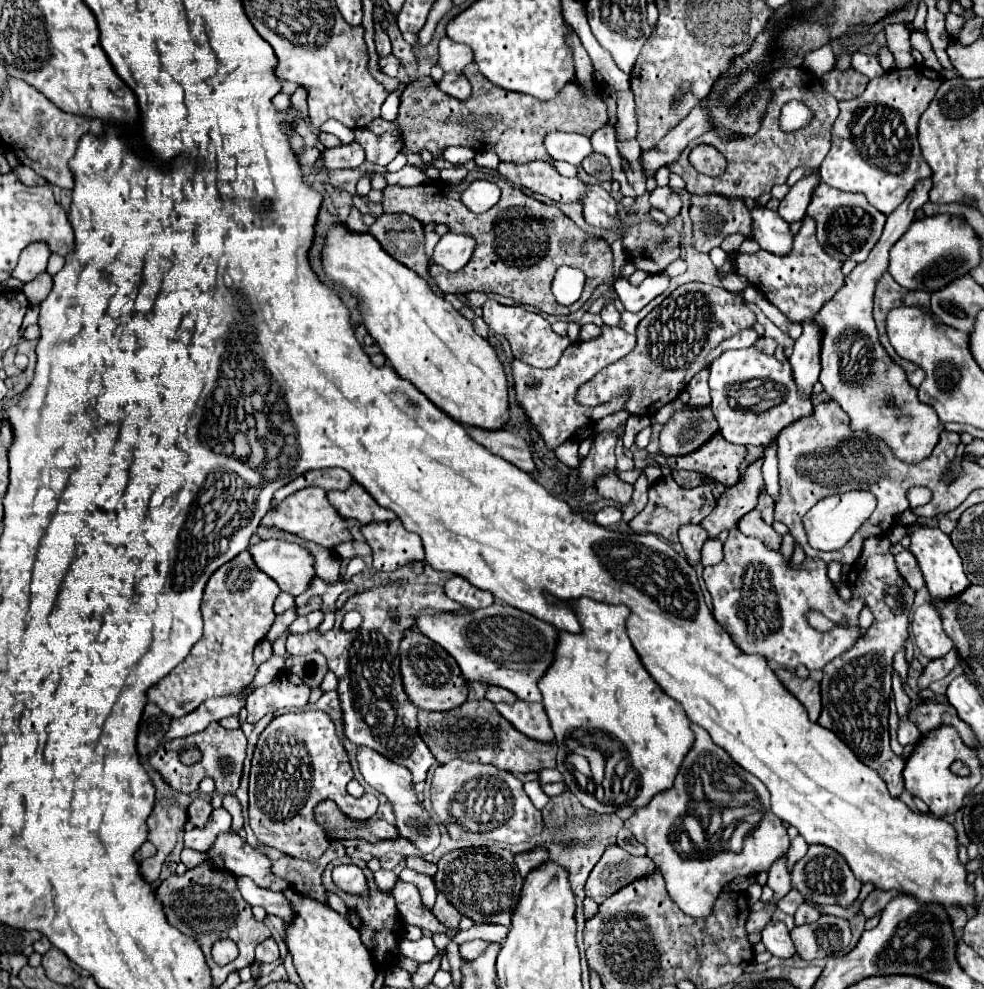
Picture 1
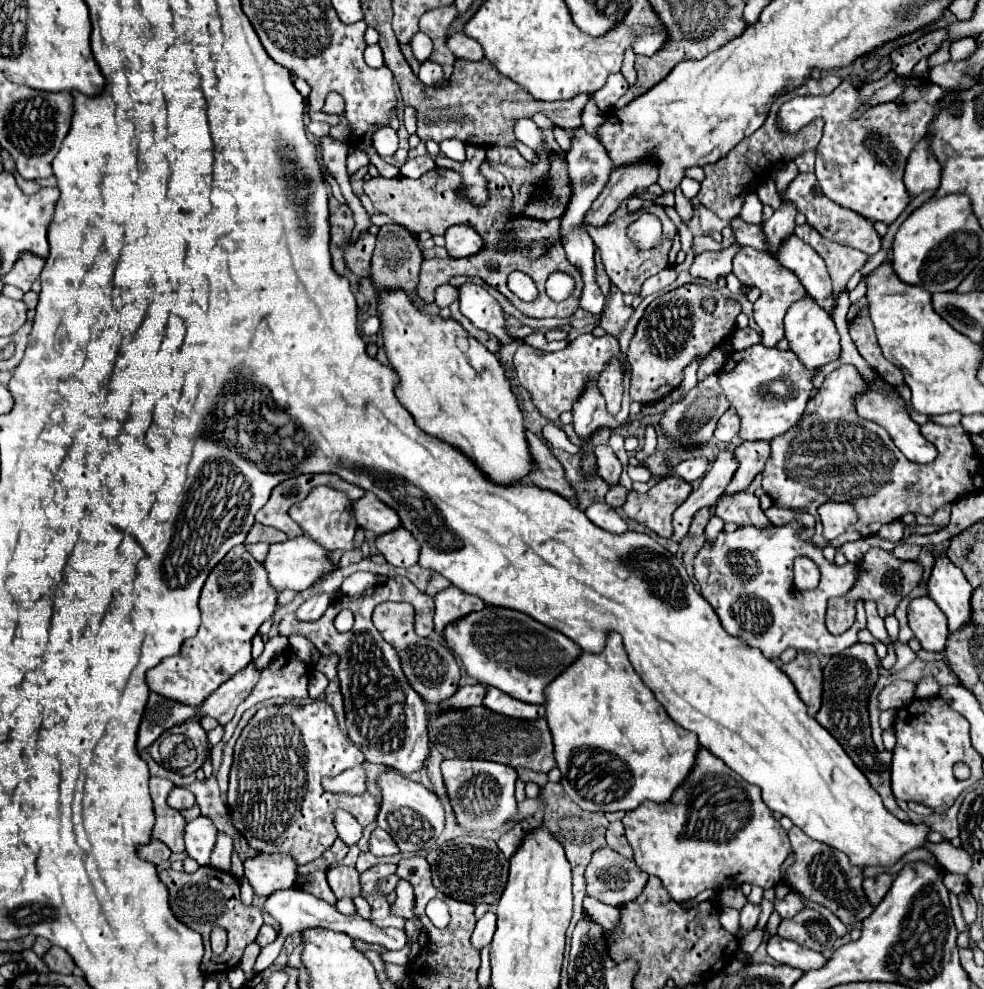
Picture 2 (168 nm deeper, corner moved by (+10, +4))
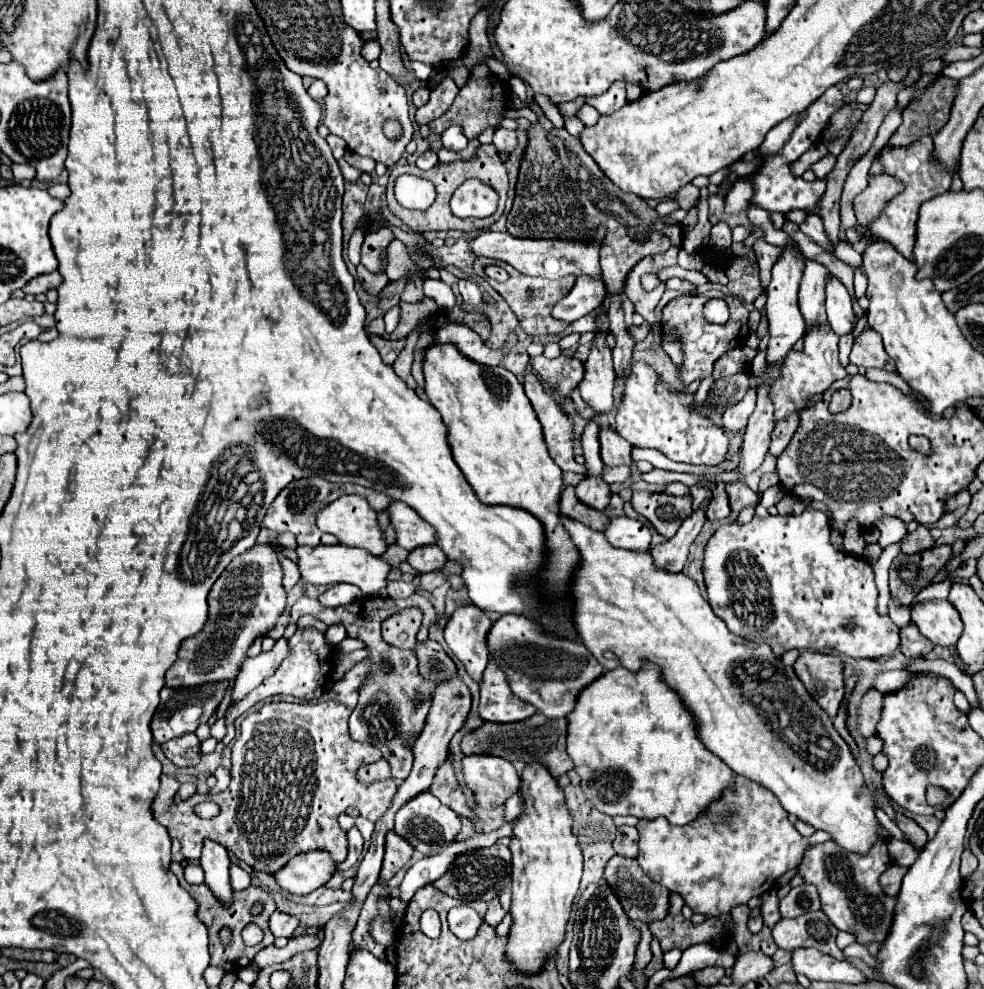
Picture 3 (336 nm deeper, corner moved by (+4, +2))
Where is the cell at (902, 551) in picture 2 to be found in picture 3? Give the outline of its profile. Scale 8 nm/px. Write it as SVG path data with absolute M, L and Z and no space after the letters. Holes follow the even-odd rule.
M919 525L913 533L907 533L905 539L901 541L901 551L903 553L917 553L917 551L925 551L929 547L935 545L935 539L931 537L929 529Z

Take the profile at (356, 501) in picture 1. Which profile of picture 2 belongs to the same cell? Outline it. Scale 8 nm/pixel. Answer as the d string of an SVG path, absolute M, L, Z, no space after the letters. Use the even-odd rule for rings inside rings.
M365 491L361 499L353 501L351 511L355 515L357 525L373 533L387 533L401 525L399 515L383 501L379 501L371 491Z

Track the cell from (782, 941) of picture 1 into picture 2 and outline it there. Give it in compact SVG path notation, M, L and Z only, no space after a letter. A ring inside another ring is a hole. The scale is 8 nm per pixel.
M779 935L769 937L769 941L767 941L767 953L775 961L791 965L791 967L799 967L801 971L811 971L815 967L821 967L821 963L827 961L821 953L811 951L807 947L799 947L797 943L781 939Z

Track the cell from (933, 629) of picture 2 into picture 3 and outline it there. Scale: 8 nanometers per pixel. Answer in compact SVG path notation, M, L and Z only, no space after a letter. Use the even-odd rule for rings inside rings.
M933 599L915 605L911 619L933 645L951 647L963 633L959 611L947 599Z

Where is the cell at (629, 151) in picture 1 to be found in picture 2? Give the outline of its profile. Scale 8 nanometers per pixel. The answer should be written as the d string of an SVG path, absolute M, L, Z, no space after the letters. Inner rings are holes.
M593 95L589 97L589 103L587 103L587 107L585 107L585 111L583 111L583 127L585 127L585 131L591 135L597 135L597 131L599 131L599 127L603 125L603 121L605 121L605 113L593 103Z

